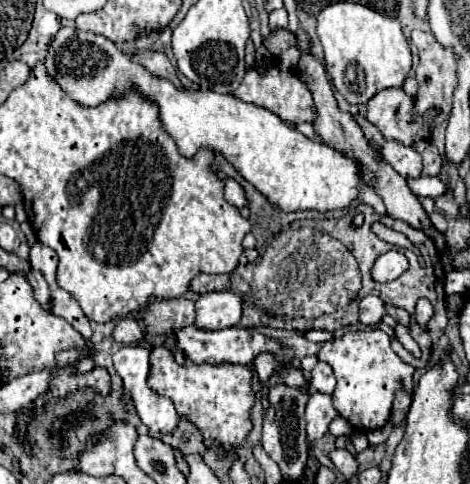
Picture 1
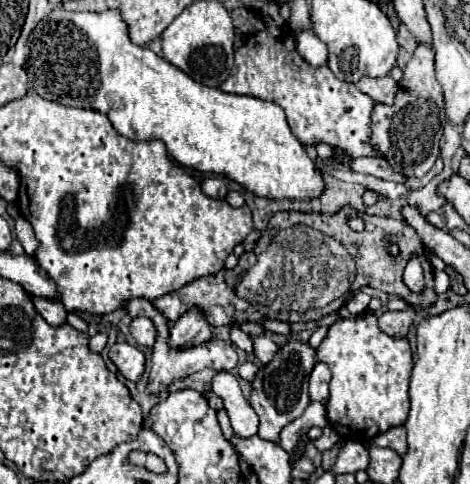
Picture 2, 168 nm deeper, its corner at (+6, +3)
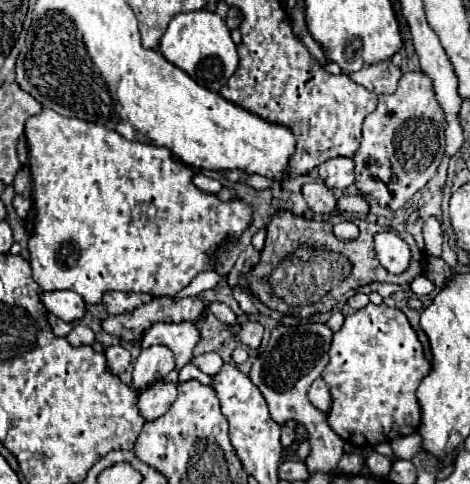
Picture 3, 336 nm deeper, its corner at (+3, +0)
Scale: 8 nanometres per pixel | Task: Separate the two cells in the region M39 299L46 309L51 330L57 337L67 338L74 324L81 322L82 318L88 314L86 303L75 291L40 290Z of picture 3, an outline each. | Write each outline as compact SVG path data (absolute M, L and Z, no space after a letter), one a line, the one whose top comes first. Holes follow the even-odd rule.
M55 290L42 291L39 294L40 303L43 303L47 314L56 315L65 322L77 323L88 313L86 303L75 291Z
M47 314L47 321L50 323L51 330L53 334L57 335L57 337L65 337L69 335L70 331L72 331L75 323L65 322L62 319L59 319L56 315Z

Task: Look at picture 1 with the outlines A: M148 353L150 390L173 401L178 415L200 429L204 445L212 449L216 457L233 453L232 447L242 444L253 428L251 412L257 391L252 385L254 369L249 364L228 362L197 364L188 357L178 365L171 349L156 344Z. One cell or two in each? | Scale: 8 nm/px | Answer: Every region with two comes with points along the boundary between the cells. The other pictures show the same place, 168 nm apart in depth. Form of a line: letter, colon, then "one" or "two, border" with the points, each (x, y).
A: one

